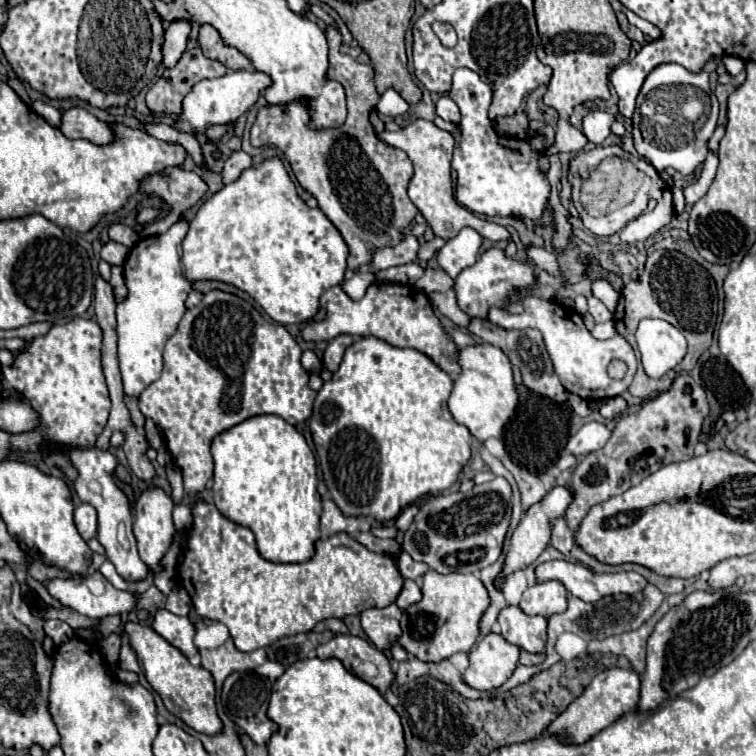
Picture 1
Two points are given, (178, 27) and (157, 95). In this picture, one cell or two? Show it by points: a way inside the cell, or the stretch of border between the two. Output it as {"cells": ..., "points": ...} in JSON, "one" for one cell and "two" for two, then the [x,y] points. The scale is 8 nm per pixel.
{"cells":"two","points":[[167,69],[173,68],[178,63],[178,60],[180,60],[180,58],[182,57],[182,54],[184,54],[184,52],[187,50]]}

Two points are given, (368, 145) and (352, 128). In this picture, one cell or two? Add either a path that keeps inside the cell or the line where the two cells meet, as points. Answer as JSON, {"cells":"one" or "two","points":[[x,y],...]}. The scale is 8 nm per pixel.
{"cells":"one","points":[[360,136]]}

